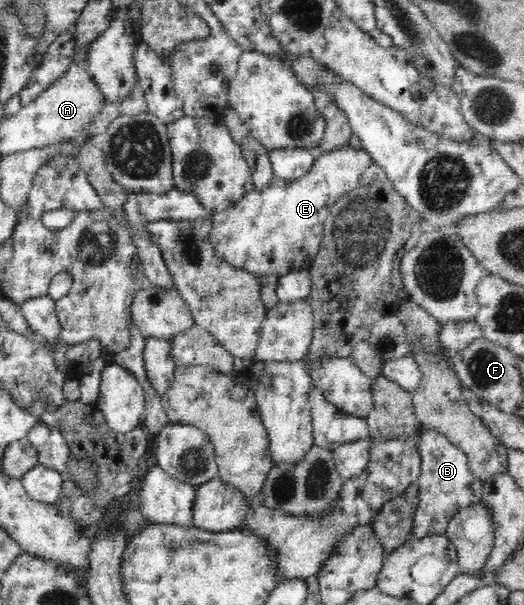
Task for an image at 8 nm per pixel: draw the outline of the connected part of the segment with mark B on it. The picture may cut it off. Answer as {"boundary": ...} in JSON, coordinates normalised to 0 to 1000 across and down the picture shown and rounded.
{"boundary":[[[809,707],[798,722],[798,749],[803,759],[800,800],[800,830],[792,853],[790,889],[813,884],[849,883],[859,860],[893,838],[918,826],[922,793],[897,775],[895,754],[857,727],[844,712]]]}

